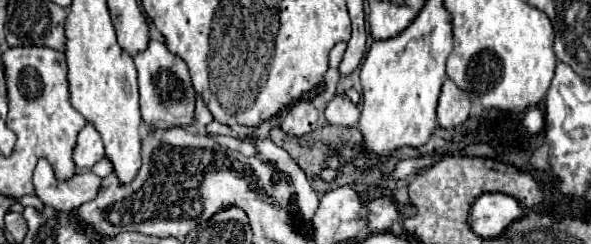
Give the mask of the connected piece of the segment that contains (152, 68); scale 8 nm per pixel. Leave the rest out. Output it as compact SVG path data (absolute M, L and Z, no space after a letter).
M151 39L147 49L137 53L135 67L139 73L139 95L141 115L151 129L175 129L191 127L195 123L195 89L191 85L189 69L183 59L173 55L165 43Z

